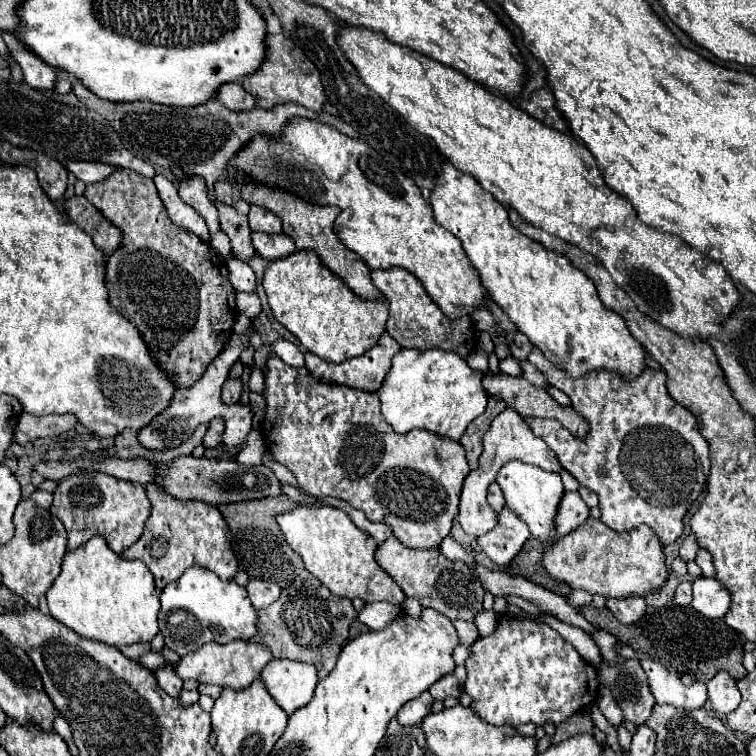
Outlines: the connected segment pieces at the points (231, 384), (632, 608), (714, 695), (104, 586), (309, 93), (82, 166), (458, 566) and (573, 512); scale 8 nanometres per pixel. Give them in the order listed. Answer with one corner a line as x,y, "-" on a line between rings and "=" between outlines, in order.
227,380
221,390
221,400
227,404
237,404
241,396
241,380
=
641,596
631,598
607,598
607,608
621,624
633,624
645,614
645,600
=
727,672
715,674
707,682
707,690
709,690
709,702
713,704
713,710
717,714
727,716
731,710
735,710
739,706
741,692
737,688
737,682
=
99,536
85,542
81,548
65,554
65,560
61,564
61,574
47,590
47,604
49,604
49,614
67,628
71,628
73,632
77,632
79,636
83,636
85,640
109,644
113,648
131,646
137,642
149,644
159,632
159,624
157,624
159,594
151,572
139,560
125,560
117,556
111,548
107,548
105,540
=
267,34
265,36
265,60
263,60
263,64
253,74
245,76
241,80
241,84
251,96
255,96
257,106
265,108
265,110
271,110
277,104
293,102
293,104
301,104
313,112
321,112
321,108
327,100
317,68
305,56
305,52
293,40
285,38
283,34
=
69,162
67,170
73,172
77,176
77,180
81,180
85,184
93,184
93,182
107,178
115,170
115,166
109,166
103,162
=
387,538
375,552
377,564
399,584
405,596
419,600
423,608
435,608
449,620
473,620
483,610
483,588
473,570
461,560
447,560
439,548
409,550
397,538
=
565,492
559,502
559,512
555,516
555,538
567,536
577,526
581,526
589,516
587,504
581,500
579,492

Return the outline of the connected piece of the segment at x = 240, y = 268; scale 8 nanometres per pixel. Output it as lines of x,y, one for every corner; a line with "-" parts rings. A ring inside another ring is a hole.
229,260
227,266
229,266
229,280
237,292
239,290
255,292
255,274
247,262

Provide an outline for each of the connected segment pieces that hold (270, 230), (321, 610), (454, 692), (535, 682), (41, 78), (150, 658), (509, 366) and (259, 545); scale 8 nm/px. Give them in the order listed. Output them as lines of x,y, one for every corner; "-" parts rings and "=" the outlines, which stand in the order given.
251,206
249,210
249,228
253,232
265,234
281,234
281,220
263,206
=
325,586
313,590
281,592
281,598
269,608
259,610
257,634
251,642
265,644
273,658
289,658
309,662
317,668
319,678
325,678
337,664
337,656
349,638
349,628
357,620
357,612
349,598
333,596
=
447,674
447,676
443,676
441,680
437,680
437,682
429,688
429,692
431,692
431,696
433,696
435,700
447,700
447,698
459,698
461,692
463,692
463,688
461,688
459,680
457,680
453,674
=
503,616
493,634
479,638
471,646
465,668
467,680
463,688
471,696
471,710
493,726
561,724
597,700
597,670
585,664
559,632
547,628
547,624
535,624
535,620
=
3,32
3,40
9,46
13,58
19,62
19,66
23,68
25,74
25,82
41,92
53,92
55,84
57,84
57,74
51,66
47,66
45,62
41,62
39,58
35,58
21,42
17,42
17,38
11,32
=
147,652
147,654
143,654
141,658
139,658
139,662
149,662
151,666
151,670
155,670
155,668
163,668
163,666
169,666
171,662
169,660
165,660
163,658
163,654
153,654
153,652
=
513,356
505,358
505,360
499,360
499,370
503,374
509,374
509,376
519,376
521,374
521,368
519,368
519,360
515,360
=
277,496
277,498
263,498
263,500
245,500
245,502
233,502
233,504
221,504
219,512
223,514
225,522
231,528
231,546
239,562
239,570
247,572
249,578
259,578
259,580
271,580
271,582
285,582
285,578
303,578
311,576
303,568
301,558
289,548
287,542
283,542
283,532
279,530
277,522
273,516
293,510
297,506
295,500
287,496

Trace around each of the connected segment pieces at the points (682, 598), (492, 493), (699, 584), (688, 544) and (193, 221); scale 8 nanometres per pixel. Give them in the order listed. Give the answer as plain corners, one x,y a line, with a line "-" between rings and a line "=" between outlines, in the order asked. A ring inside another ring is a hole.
683,580
679,588
675,590
675,604
677,606
689,606
691,604
691,582
=
491,484
489,490
487,490
487,502
489,506
495,510
495,512
501,512
503,510
503,494
501,494
501,488
499,484
=
703,576
693,580
693,608
701,616
709,620
723,618
729,612
729,606
731,606
731,598
721,582
=
690,533
682,542
679,549
679,556
685,561
693,561
696,557
699,546
693,533
=
157,174
155,176
155,184
157,184
157,190
161,192
161,200
171,216
171,222
175,226
181,226
181,228
187,228
189,232
197,234
205,242
210,241
210,233
207,228
205,220
195,211
191,206
187,206
179,196
177,196
177,188
171,180
167,180
165,176

